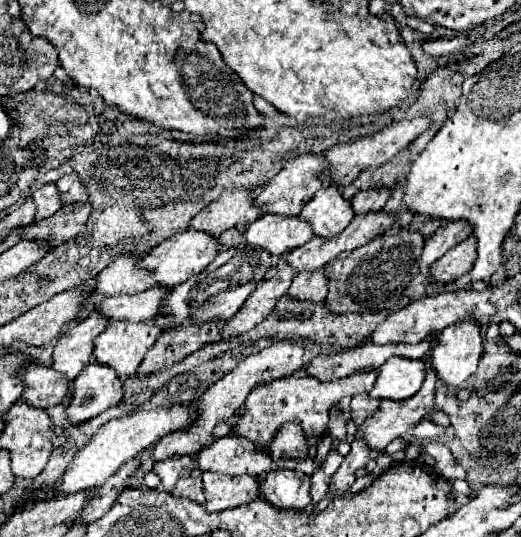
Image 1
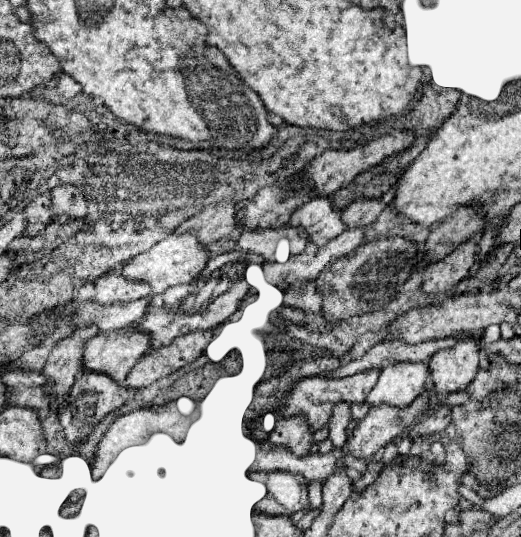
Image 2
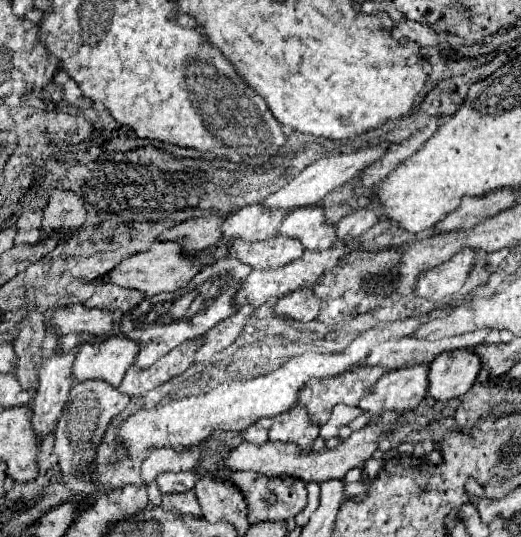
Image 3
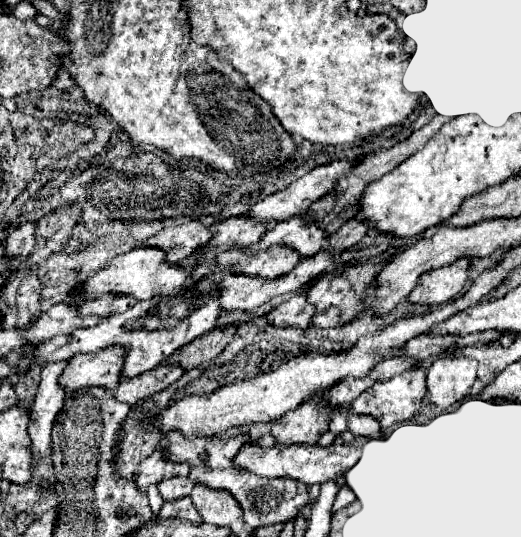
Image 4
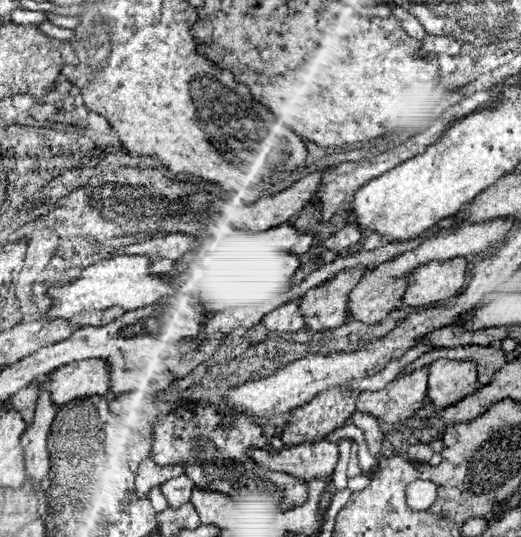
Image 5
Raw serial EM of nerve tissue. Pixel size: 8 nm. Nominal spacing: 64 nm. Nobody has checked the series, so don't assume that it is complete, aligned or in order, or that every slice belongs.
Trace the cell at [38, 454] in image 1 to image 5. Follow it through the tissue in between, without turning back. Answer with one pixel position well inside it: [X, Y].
[0, 454]

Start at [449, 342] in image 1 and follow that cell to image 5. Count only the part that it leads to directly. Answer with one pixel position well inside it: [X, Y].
[449, 380]

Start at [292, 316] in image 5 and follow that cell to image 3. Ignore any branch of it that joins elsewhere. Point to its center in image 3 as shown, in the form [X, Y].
[300, 304]

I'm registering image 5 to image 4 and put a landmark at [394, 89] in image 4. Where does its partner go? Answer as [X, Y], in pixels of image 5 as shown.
[396, 85]

